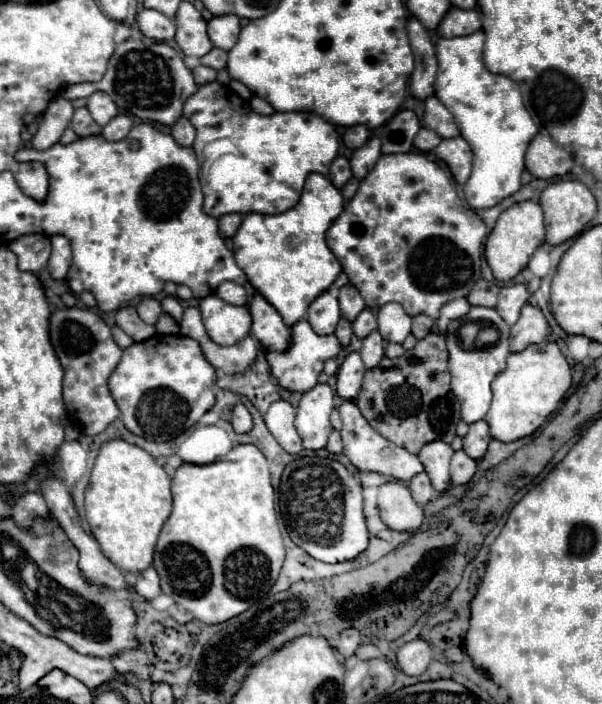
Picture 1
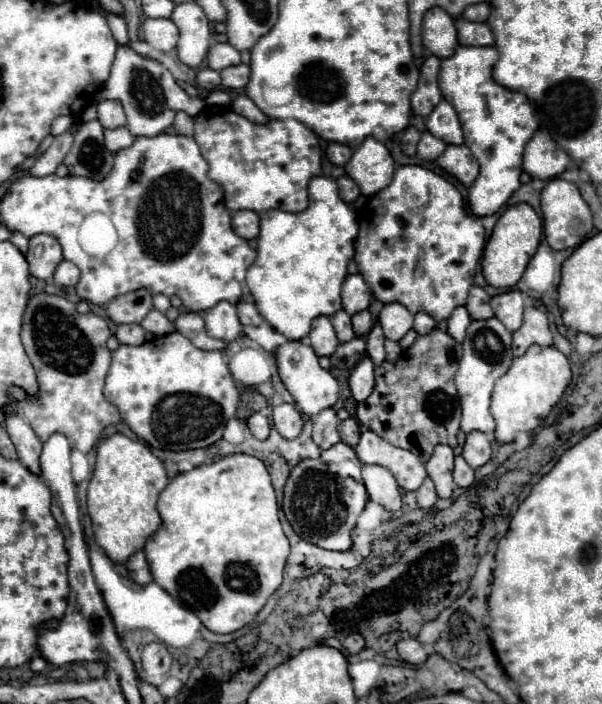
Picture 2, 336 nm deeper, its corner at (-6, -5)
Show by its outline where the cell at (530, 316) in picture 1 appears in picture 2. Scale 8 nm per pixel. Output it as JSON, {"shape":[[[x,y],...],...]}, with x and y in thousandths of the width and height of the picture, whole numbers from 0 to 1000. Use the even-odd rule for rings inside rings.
{"shape":[[[874,438],[870,440],[870,457],[854,472],[854,486],[850,486],[854,506],[867,506],[884,489],[917,491],[917,474],[914,474],[910,452],[894,438]]]}

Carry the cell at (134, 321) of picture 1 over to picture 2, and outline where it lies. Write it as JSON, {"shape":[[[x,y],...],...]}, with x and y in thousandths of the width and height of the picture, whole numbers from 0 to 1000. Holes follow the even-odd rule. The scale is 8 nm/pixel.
{"shape":[[[199,460],[193,480],[199,489],[239,489],[239,466],[233,460]]]}

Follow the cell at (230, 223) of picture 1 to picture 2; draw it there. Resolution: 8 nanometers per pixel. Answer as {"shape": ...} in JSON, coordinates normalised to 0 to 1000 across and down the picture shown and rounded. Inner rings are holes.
{"shape":[[[419,298],[389,301],[385,307],[385,324],[402,338],[425,338],[429,335],[429,304]]]}

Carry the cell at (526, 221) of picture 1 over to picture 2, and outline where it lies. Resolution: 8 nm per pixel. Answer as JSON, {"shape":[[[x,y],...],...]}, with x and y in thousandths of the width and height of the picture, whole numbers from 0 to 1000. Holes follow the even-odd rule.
{"shape":[[[857,290],[841,295],[841,301],[831,307],[831,313],[821,321],[821,330],[807,347],[804,366],[801,366],[801,386],[814,406],[824,409],[847,409],[854,406],[867,386],[877,378],[877,369],[887,364],[894,347],[900,338],[900,313],[887,301],[880,290]]]}

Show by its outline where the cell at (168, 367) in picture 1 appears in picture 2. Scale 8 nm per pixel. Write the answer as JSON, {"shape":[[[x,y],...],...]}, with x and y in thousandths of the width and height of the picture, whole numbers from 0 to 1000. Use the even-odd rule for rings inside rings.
{"shape":[[[282,472],[233,491],[199,491],[189,497],[186,517],[176,531],[173,563],[196,580],[203,597],[229,622],[246,628],[252,636],[269,639],[316,639],[355,631],[369,622],[372,605],[392,588],[395,574],[395,554],[372,503],[322,494],[322,489],[316,489],[316,483],[309,483],[299,472]]]}

